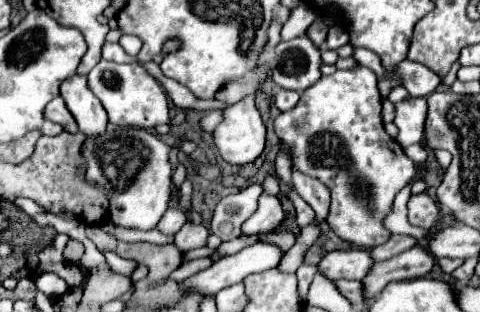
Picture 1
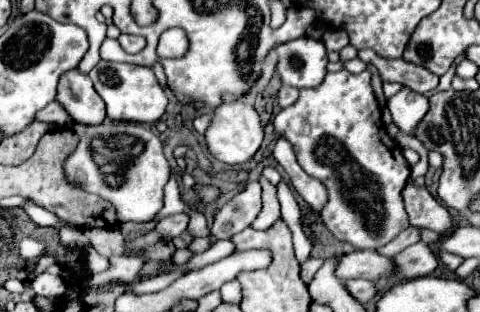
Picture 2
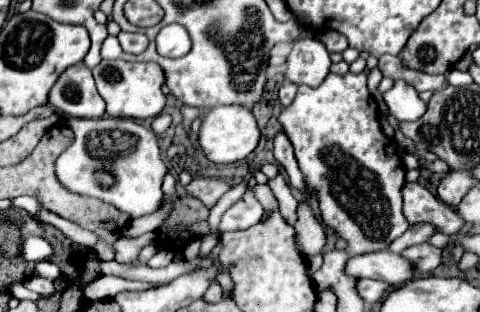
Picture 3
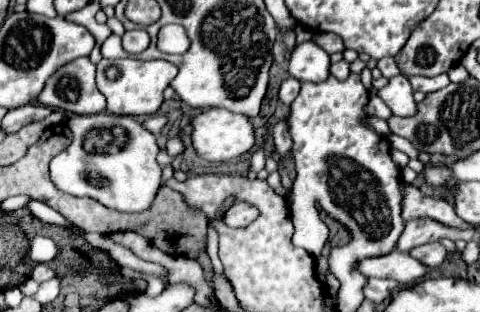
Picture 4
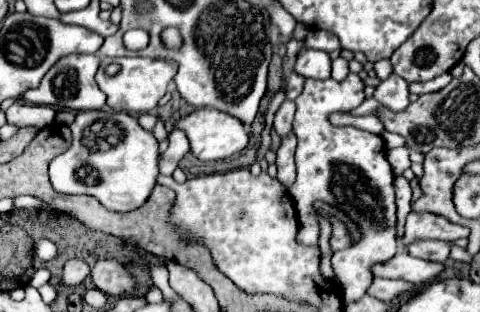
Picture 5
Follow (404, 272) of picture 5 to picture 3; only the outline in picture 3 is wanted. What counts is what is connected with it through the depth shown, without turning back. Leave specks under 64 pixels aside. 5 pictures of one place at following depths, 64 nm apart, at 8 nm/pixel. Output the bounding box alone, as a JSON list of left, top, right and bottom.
[344,250,414,286]

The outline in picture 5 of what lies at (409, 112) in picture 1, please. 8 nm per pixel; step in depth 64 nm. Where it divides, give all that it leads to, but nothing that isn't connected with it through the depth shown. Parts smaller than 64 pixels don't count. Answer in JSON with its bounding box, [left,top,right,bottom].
[374,74,410,112]

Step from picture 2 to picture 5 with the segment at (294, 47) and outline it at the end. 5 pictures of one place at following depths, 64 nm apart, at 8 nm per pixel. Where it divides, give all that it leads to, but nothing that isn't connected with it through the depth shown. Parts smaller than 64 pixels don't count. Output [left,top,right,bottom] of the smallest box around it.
[294,48,330,80]

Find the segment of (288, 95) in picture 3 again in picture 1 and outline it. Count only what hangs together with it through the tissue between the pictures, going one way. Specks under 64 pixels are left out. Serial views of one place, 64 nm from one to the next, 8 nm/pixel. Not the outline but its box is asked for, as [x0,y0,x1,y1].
[274,90,300,112]

